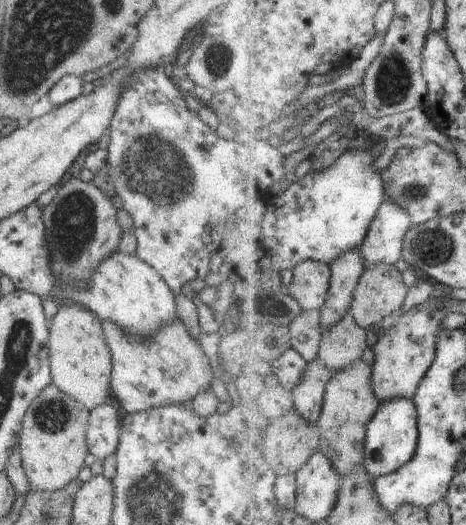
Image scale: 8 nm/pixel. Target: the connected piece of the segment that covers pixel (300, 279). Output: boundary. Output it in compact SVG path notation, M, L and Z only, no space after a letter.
M308 260L296 269L296 279L288 287L304 311L322 309L327 304L332 287L333 269L324 261Z

